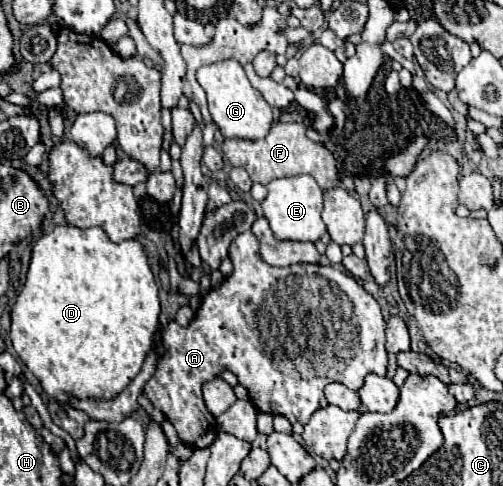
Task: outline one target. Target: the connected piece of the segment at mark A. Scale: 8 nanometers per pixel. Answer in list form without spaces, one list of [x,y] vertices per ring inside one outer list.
[[[251,230],[239,234],[231,242],[229,258],[233,262],[233,276],[229,276],[219,290],[211,290],[203,298],[193,322],[187,328],[181,328],[177,322],[167,324],[167,332],[163,332],[167,356],[157,364],[157,372],[143,388],[143,394],[155,408],[163,410],[189,448],[207,448],[217,436],[213,426],[215,418],[207,415],[202,387],[221,370],[229,370],[237,376],[257,410],[273,416],[281,414],[291,424],[305,424],[315,410],[327,406],[323,394],[327,384],[339,382],[351,390],[359,390],[369,372],[385,376],[385,320],[377,300],[353,276],[339,268],[319,264],[293,264],[287,268],[269,266],[261,260],[259,240]]]

